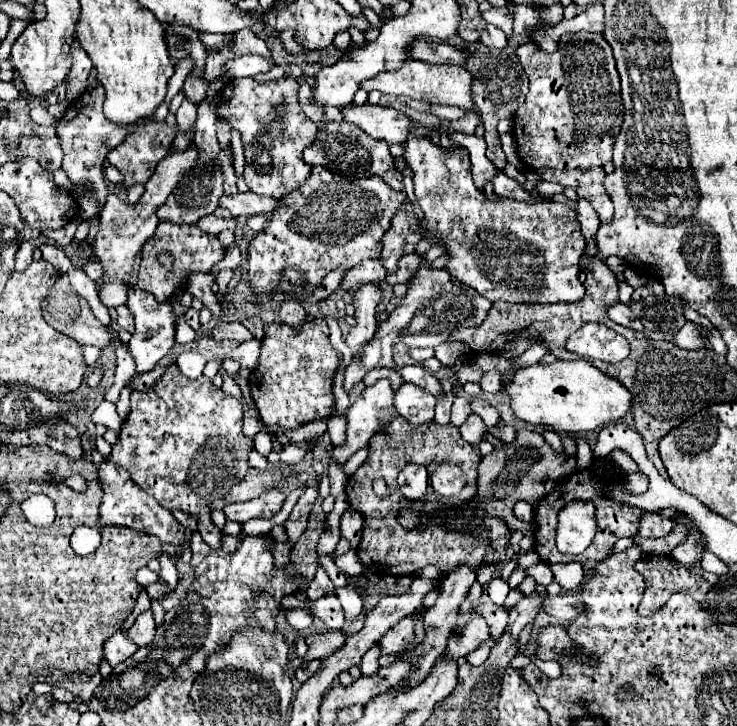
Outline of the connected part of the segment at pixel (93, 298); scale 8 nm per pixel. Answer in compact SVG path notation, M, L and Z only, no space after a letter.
M72 267L67 272L72 290L78 295L83 296L90 305L95 317L103 325L110 328L110 315L108 309L102 305L96 291L96 283L92 281L83 269Z

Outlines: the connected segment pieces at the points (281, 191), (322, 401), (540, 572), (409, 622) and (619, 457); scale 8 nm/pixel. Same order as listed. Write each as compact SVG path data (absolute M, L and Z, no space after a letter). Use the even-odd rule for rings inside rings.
M242 77L230 81L216 95L216 117L228 121L232 129L236 129L242 137L242 147L246 155L244 179L252 193L268 195L274 199L282 199L292 193L310 177L312 165L302 159L302 151L310 147L316 139L318 125L312 123L302 109L298 107L298 83L292 77L284 77L278 81L258 83L252 77ZM280 115L282 135L270 137L270 123Z
M322 317L304 321L300 329L272 323L264 331L256 381L252 373L250 391L260 417L268 427L294 429L302 423L328 419L334 413L336 397L332 393L332 379L340 365L340 357L330 345L328 335L328 325Z
M544 563L530 565L530 567L526 567L524 571L526 571L528 577L532 577L532 579L534 579L536 583L540 583L540 585L550 585L550 583L554 581L554 577L552 577L548 565L544 565Z
M404 617L398 621L396 627L392 627L378 643L380 655L392 655L408 647L414 639L414 617Z
M614 451L614 453L610 453L610 459L616 463L616 465L620 465L626 473L638 473L640 469L638 469L638 465L630 459L630 455L628 453L624 453L624 451Z

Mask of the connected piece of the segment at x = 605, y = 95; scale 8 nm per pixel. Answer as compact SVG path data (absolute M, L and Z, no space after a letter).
M566 33L560 43L560 49L554 53L546 53L532 45L528 39L524 45L516 49L518 61L528 73L530 89L524 105L514 115L514 139L518 145L520 161L536 171L542 179L554 181L562 187L572 187L578 197L584 197L598 213L600 221L612 219L612 201L604 191L604 163L612 159L612 145L616 135L620 133L624 119L624 105L620 97L620 77L616 71L616 63L612 57L612 47L602 35L594 33Z

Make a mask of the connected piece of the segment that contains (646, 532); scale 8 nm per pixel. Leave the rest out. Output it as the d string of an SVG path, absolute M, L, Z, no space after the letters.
M644 511L644 517L640 517L640 535L642 537L664 537L676 527L676 519L666 519L658 513Z

